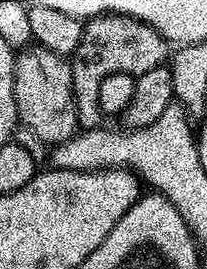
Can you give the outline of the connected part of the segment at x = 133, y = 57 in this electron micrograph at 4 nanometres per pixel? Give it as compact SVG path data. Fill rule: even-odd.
M93 16L85 21L80 46L70 60L72 94L76 102L79 129L97 128L103 123L100 82L104 82L108 74L140 77L148 70L163 67L171 52L171 45L155 28L131 16Z

